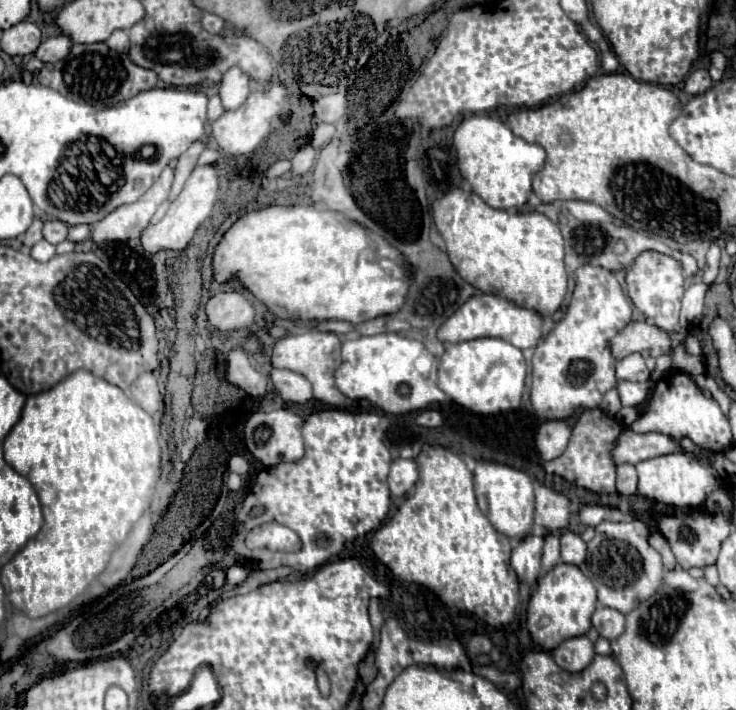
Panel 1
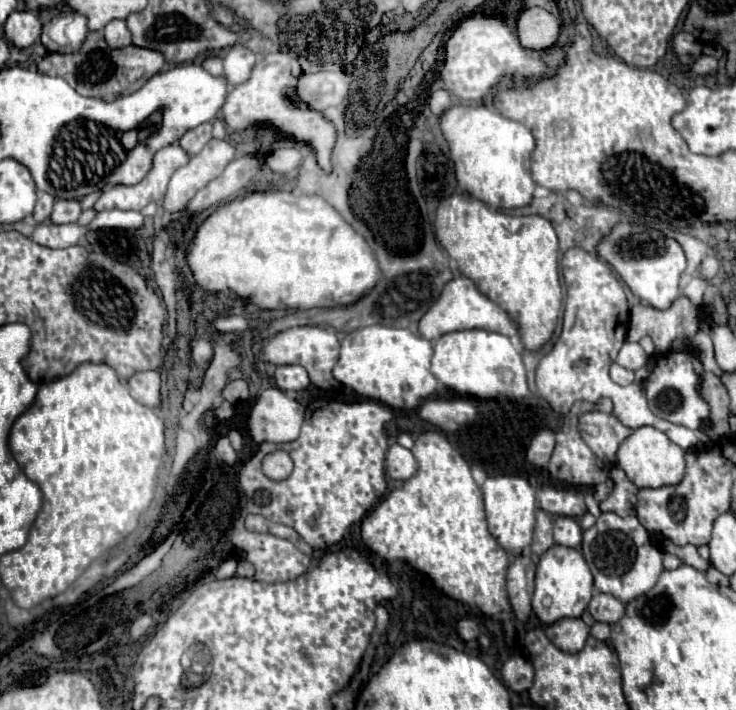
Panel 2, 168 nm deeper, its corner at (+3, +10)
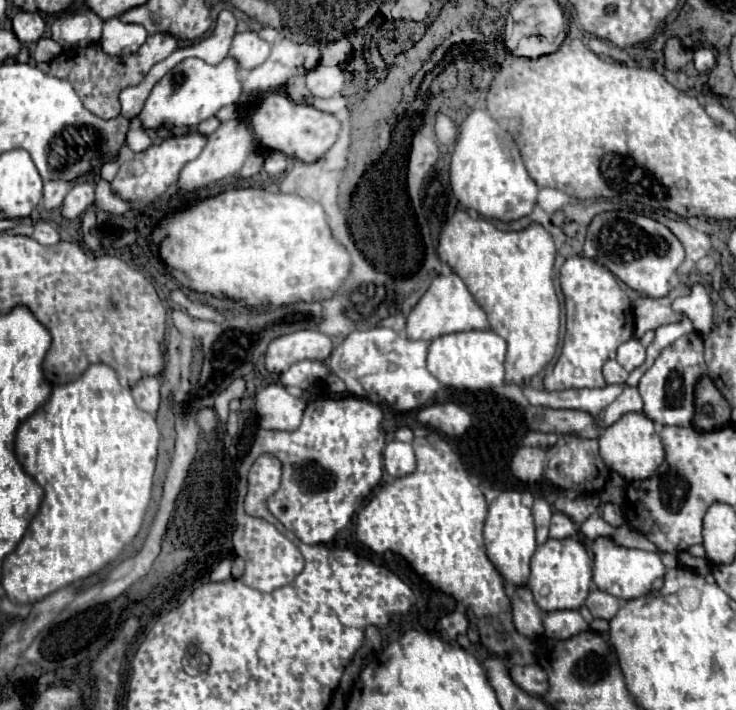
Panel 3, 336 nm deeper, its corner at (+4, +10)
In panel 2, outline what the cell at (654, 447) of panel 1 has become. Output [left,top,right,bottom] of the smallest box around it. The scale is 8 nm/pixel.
[578,411,632,463]

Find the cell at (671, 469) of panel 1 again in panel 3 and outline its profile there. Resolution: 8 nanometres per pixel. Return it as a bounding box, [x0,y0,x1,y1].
[599,413,665,481]

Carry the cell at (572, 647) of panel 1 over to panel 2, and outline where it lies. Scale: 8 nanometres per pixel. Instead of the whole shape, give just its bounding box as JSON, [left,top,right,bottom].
[544,617,590,653]

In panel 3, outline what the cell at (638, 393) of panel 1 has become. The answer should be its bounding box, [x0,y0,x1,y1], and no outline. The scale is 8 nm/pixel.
[603,361,629,383]

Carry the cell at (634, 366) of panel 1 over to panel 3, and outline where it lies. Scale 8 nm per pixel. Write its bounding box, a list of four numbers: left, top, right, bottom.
[617,339,645,371]

